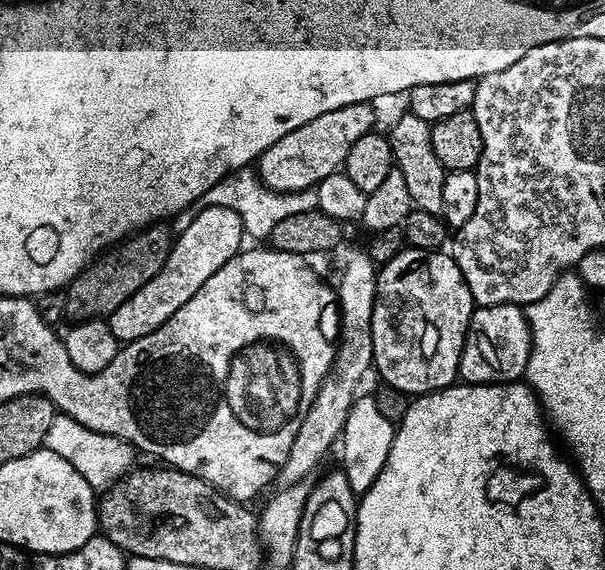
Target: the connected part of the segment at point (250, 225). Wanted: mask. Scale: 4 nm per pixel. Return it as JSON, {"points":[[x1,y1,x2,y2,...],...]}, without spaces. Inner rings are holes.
{"points":[[250,168,239,169,236,173,231,173,225,179,221,179,201,199,197,199,191,204,192,214,200,213,209,207,229,207,229,211,237,211,241,215,244,234,248,238,263,237,270,238,273,227,281,223,281,219,286,219,289,215,297,215,301,211,309,211,317,206,317,195,314,189,303,189,299,193,274,193,272,189,264,187,263,182]]}

